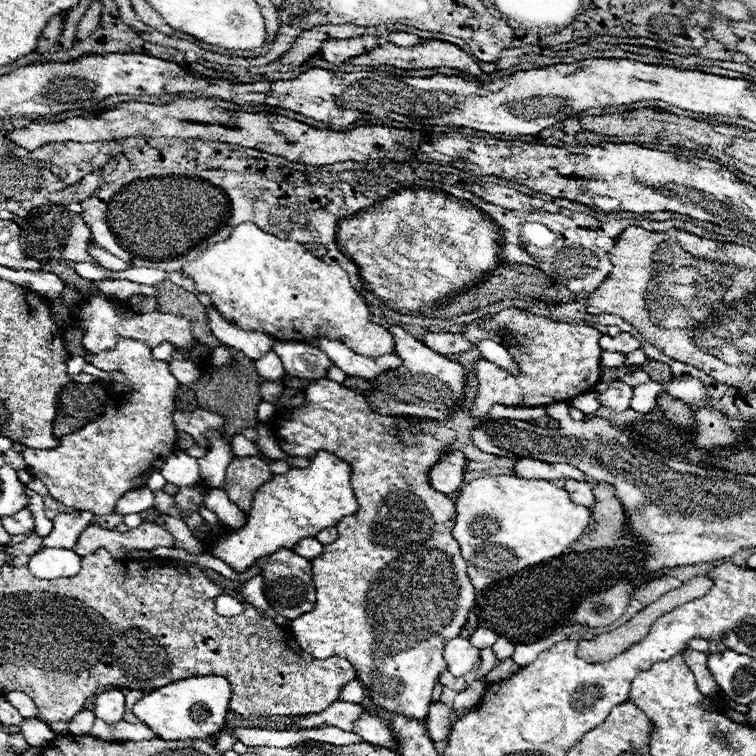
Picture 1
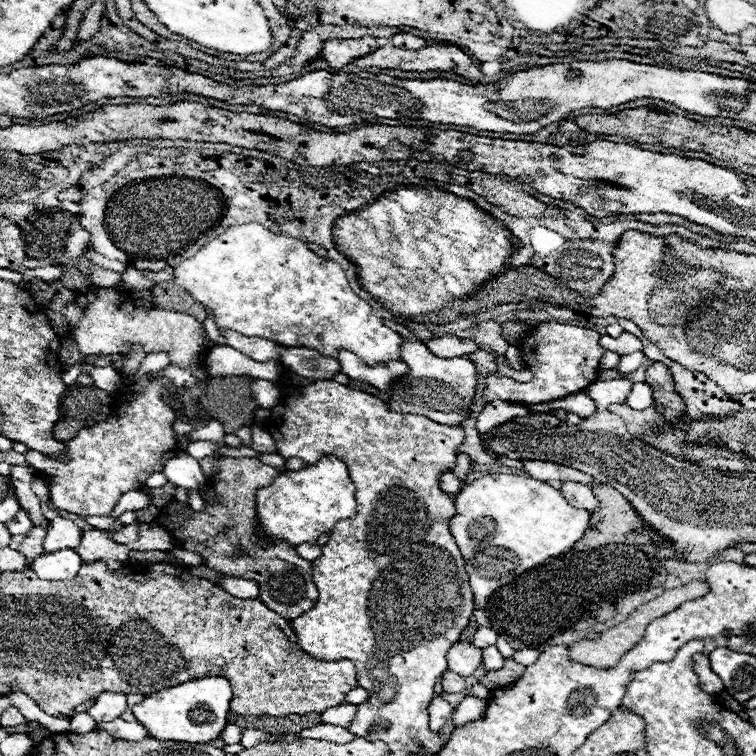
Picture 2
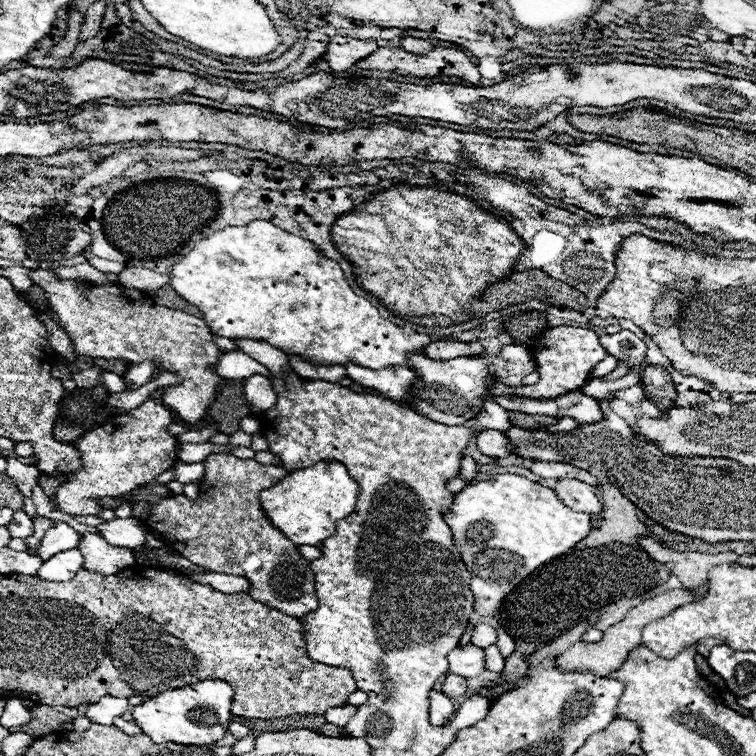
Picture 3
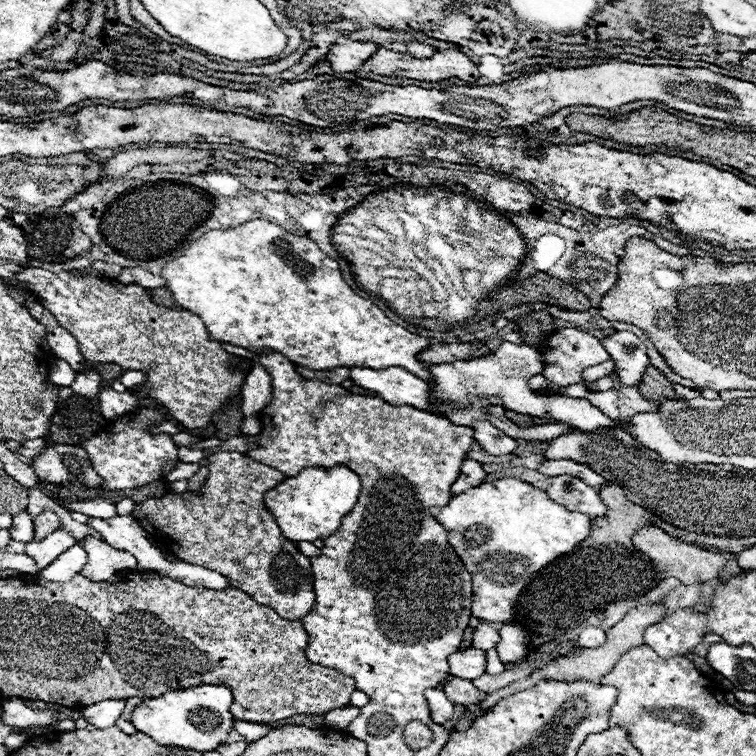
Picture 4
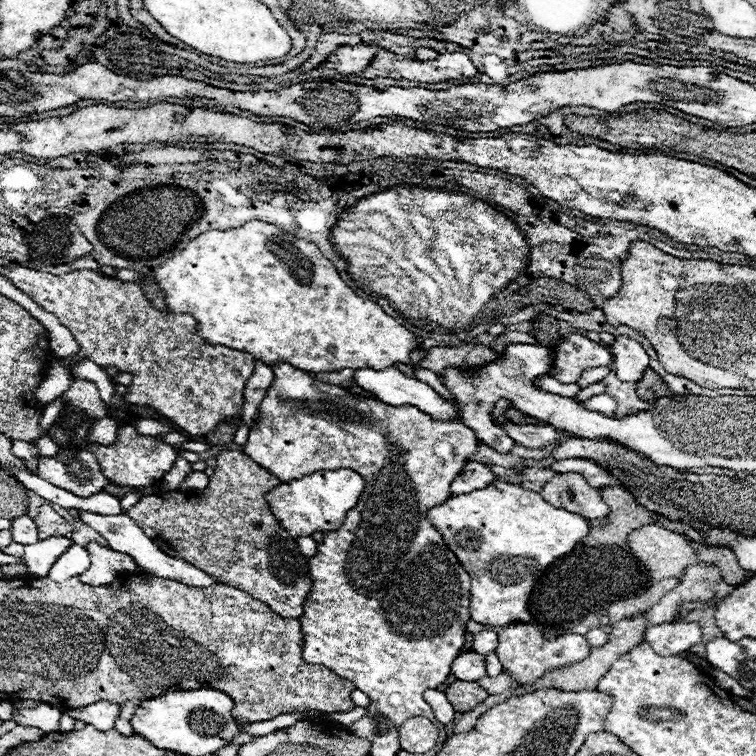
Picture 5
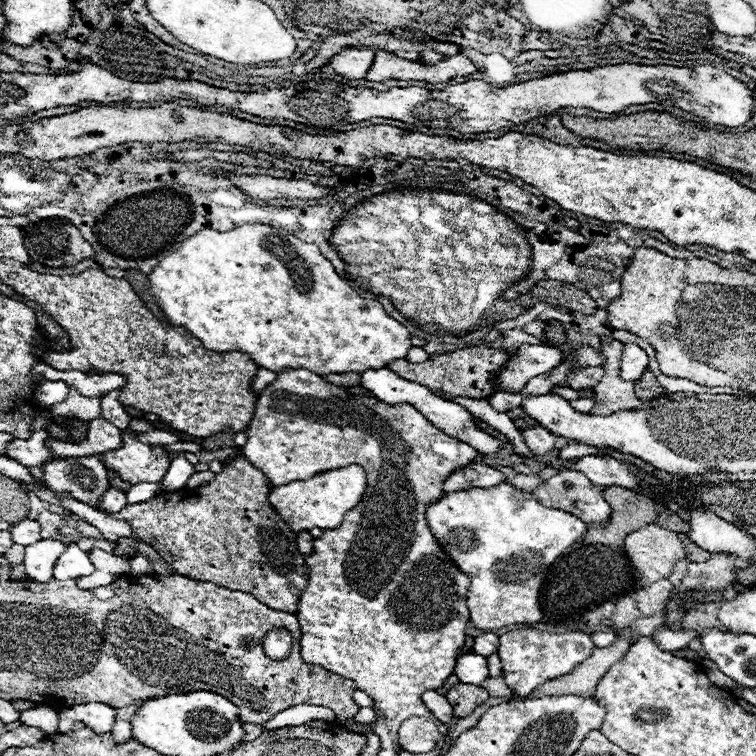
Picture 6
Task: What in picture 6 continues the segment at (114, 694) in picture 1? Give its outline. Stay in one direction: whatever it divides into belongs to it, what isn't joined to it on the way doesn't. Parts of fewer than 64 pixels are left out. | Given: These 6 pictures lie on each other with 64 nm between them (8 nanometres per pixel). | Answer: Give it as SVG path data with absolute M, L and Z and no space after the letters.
M102 702L72 706L60 714L58 732L62 734L62 732L72 730L74 722L82 722L84 726L90 726L92 730L98 730L98 734L106 734L112 730L116 722L116 708Z

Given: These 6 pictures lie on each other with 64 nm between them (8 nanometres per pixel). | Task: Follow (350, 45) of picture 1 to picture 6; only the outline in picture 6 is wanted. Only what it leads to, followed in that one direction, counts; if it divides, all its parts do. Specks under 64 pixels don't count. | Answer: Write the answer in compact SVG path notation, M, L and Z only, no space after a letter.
M362 46L362 48L344 48L336 56L332 56L330 66L338 74L342 74L344 78L360 80L368 72L372 60L374 60L374 50L372 48L366 48L366 46Z

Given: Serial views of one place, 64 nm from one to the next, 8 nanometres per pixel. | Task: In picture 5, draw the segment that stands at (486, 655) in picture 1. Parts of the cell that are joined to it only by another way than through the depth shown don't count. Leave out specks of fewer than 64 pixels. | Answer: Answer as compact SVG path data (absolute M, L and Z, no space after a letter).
M490 652L490 654L486 656L486 672L488 672L488 676L498 676L498 674L504 672L504 668L502 668L496 652Z

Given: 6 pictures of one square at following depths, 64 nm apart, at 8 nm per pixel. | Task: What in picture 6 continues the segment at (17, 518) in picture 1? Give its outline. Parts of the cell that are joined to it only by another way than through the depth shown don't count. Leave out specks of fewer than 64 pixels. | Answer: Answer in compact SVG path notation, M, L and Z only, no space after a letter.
M24 518L10 528L10 534L12 534L14 544L28 546L28 544L34 544L40 540L40 524L36 520Z

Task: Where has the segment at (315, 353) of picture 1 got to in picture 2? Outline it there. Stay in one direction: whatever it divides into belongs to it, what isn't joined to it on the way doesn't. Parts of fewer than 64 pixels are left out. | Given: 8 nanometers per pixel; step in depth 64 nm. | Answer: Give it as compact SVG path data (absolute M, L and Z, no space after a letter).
M278 346L278 352L284 368L305 378L330 380L340 370L334 358L324 356L312 348Z

